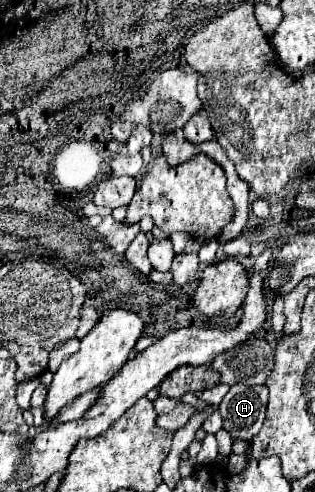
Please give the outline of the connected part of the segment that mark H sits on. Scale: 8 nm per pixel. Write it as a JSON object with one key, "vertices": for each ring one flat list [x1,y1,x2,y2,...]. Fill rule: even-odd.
{"vertices":[[235,384,225,394,219,414,223,416,223,428,241,440,253,438,265,420,267,386]]}

